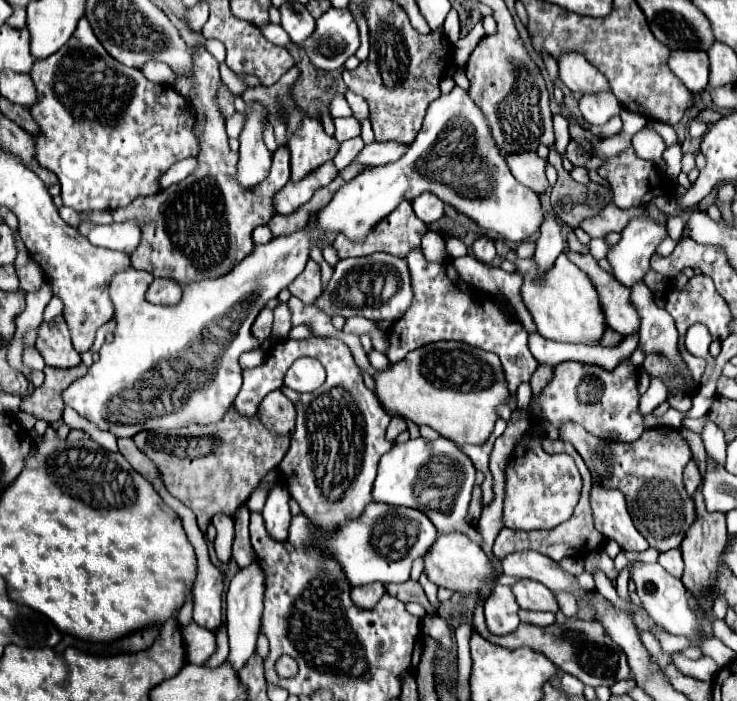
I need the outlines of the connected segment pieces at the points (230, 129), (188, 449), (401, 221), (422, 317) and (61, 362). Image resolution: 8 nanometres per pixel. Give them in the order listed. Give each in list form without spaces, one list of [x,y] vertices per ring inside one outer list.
[[[235,112],[235,116],[233,118],[229,118],[227,120],[227,136],[229,136],[229,139],[239,138],[239,128],[241,128],[241,122],[243,122],[243,118],[241,118],[240,112]]]
[[[235,406],[215,424],[191,424],[187,428],[155,432],[143,430],[133,436],[133,442],[157,466],[167,492],[195,512],[201,532],[207,532],[217,512],[233,516],[289,450],[289,436],[275,434],[261,422],[259,414],[243,416]]]
[[[405,200],[393,214],[389,214],[375,226],[369,240],[365,240],[363,244],[353,244],[347,242],[343,234],[339,234],[333,242],[333,250],[339,258],[369,256],[373,252],[385,252],[405,258],[411,248],[417,248],[421,244],[421,236],[425,232],[427,226],[423,226],[423,222],[415,216],[411,204]]]
[[[419,248],[411,250],[407,262],[415,300],[411,310],[407,310],[405,316],[399,318],[387,332],[389,348],[385,355],[391,363],[403,360],[407,352],[419,346],[427,346],[439,340],[455,340],[495,352],[501,358],[507,388],[511,394],[515,394],[519,384],[531,380],[539,364],[527,348],[527,330],[517,320],[513,322],[511,318],[505,318],[505,314],[493,302],[481,302],[481,294],[461,280],[451,260],[429,262]]]
[[[63,316],[53,318],[51,322],[43,322],[39,328],[37,350],[43,356],[47,366],[55,368],[71,368],[81,362],[79,352],[73,348],[69,330]]]

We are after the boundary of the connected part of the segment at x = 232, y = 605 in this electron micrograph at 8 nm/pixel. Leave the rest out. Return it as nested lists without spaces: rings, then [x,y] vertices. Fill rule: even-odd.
[[[253,562],[251,566],[241,568],[233,576],[227,596],[225,596],[225,604],[227,604],[225,616],[227,616],[227,632],[229,632],[229,646],[231,646],[227,662],[235,670],[241,670],[247,664],[247,660],[255,654],[259,626],[261,626],[261,612],[263,612],[263,590],[265,590],[263,580],[265,580],[265,576],[263,576],[259,564]]]

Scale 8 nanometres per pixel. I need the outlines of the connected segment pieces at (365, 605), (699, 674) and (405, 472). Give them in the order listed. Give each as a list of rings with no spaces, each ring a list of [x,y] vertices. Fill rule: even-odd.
[[[373,582],[367,586],[359,586],[351,590],[351,600],[355,600],[355,606],[359,606],[361,610],[371,610],[375,608],[375,604],[379,602],[379,598],[385,594],[383,584]]]
[[[675,652],[671,656],[671,660],[677,664],[677,668],[681,672],[685,672],[687,676],[691,678],[697,678],[697,680],[713,680],[713,676],[717,674],[717,666],[711,658],[699,658],[699,660],[687,660],[683,658],[679,652]]]
[[[443,436],[433,442],[427,442],[425,438],[411,438],[405,444],[393,444],[393,448],[381,456],[379,472],[373,484],[373,502],[419,508],[423,514],[429,516],[429,520],[437,526],[439,532],[451,532],[457,528],[471,534],[465,516],[471,502],[473,484],[475,468],[455,442]]]

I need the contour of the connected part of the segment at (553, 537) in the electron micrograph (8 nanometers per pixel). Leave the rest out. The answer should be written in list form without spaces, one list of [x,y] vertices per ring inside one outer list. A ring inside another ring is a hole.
[[[543,440],[543,450],[545,450],[545,452],[549,452],[549,454],[565,452],[565,454],[568,454],[574,459],[582,478],[579,504],[575,506],[573,516],[571,516],[565,524],[555,526],[553,530],[531,530],[531,532],[525,532],[525,530],[511,530],[511,528],[503,528],[503,530],[499,532],[499,536],[495,538],[495,546],[493,546],[493,554],[495,554],[499,560],[501,560],[501,558],[505,558],[507,554],[515,552],[515,550],[535,550],[535,552],[539,552],[539,554],[549,556],[551,560],[561,560],[561,558],[567,558],[567,556],[571,556],[571,558],[583,558],[583,556],[585,556],[585,554],[589,554],[589,552],[601,550],[601,548],[603,548],[603,544],[605,544],[605,536],[603,536],[603,534],[599,534],[599,532],[595,530],[594,522],[589,518],[589,509],[591,509],[589,496],[592,487],[592,479],[584,460],[571,444],[561,442],[561,440],[557,440],[557,442]]]

